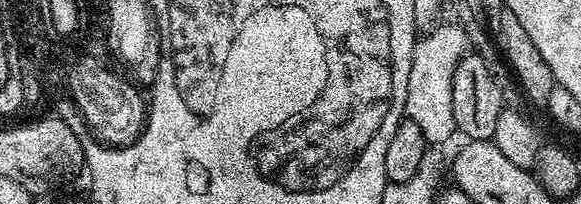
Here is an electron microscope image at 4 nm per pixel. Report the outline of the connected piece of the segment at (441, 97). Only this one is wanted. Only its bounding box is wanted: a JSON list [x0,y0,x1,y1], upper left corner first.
[404,20,470,144]

